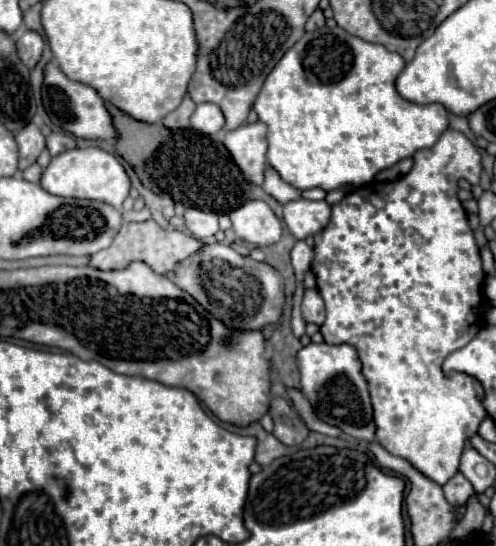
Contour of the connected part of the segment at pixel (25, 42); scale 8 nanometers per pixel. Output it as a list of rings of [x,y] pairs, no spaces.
[[[26,31],[18,39],[16,49],[18,49],[20,61],[32,71],[36,67],[36,63],[40,61],[40,55],[42,55],[42,49],[44,49],[44,41],[42,41],[42,37],[36,31]]]

